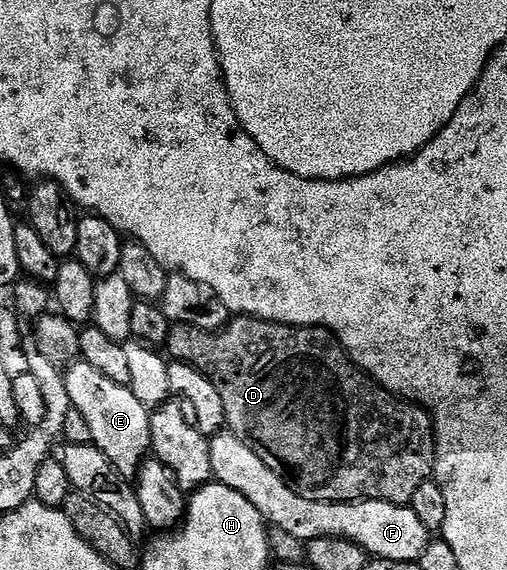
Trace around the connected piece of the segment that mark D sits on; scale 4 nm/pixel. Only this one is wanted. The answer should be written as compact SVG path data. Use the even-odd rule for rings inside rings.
M251 317L233 318L221 331L203 331L185 323L177 323L168 335L166 344L167 354L173 360L197 367L206 377L210 377L210 381L214 381L214 389L218 389L218 394L222 396L222 405L226 405L226 427L231 434L237 435L243 442L260 439L262 445L268 443L268 447L280 455L276 459L278 467L275 467L274 473L278 473L278 477L282 477L282 481L286 481L286 485L290 485L294 493L306 497L306 501L319 503L360 503L364 499L373 499L399 507L409 506L418 487L428 481L428 467L432 467L432 431L428 431L428 419L424 419L424 415L420 415L416 407L404 407L404 403L388 399L388 395L380 391L376 380L360 374L358 365L344 359L340 350L340 340L326 327L320 331L300 331L300 335L296 335L296 331L288 331L288 327L268 327L268 323L259 323Z

